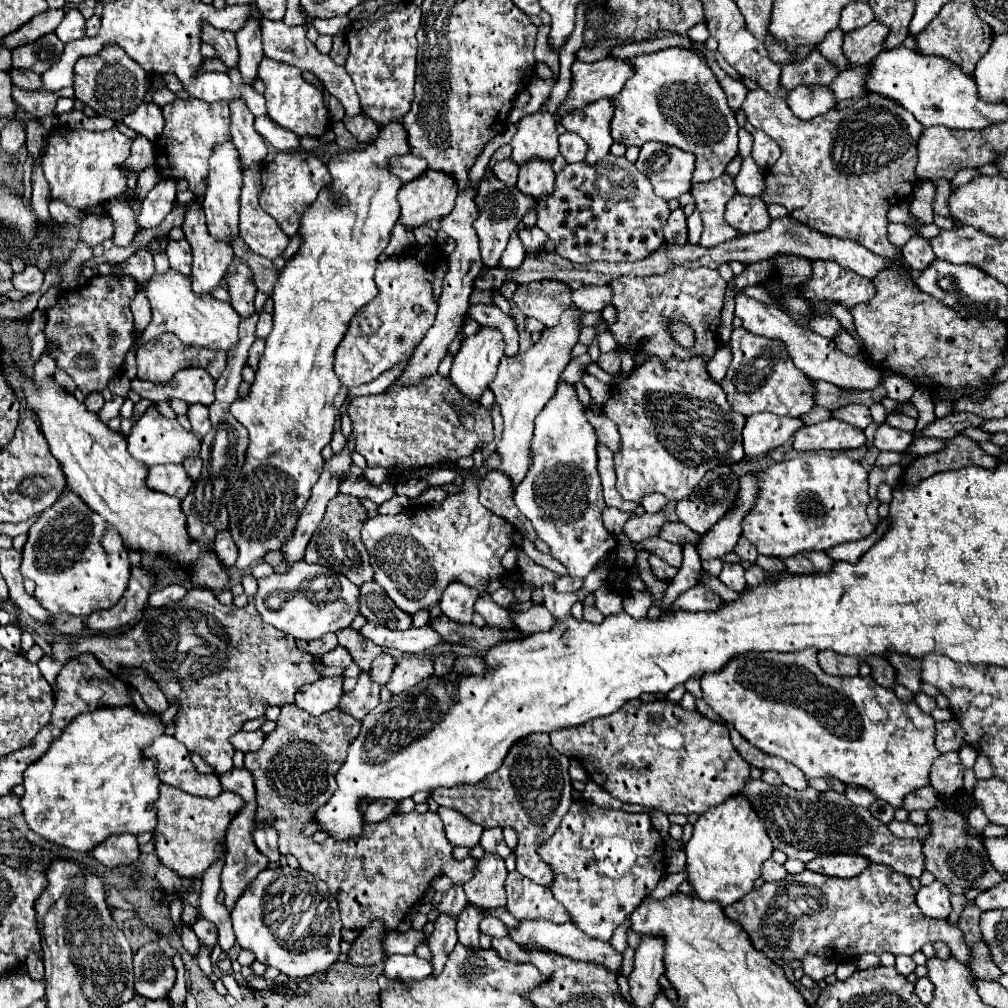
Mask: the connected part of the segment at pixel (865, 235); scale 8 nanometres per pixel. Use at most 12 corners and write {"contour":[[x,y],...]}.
{"contour":[[761,88],[747,122],[781,158],[761,200],[899,256],[887,212],[925,126],[867,92],[799,120]]}

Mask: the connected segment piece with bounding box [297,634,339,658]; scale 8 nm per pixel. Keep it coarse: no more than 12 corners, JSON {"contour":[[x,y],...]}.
{"contour":[[327,634],[319,640],[297,640],[299,650],[323,656],[335,648],[337,636]]}

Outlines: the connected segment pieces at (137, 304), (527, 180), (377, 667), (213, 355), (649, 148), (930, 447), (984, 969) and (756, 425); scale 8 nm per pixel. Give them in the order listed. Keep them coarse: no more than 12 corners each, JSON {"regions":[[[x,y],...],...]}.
{"regions":[[[143,292],[131,302],[135,338],[151,322],[151,306]],[[531,160],[519,170],[517,188],[539,198],[551,194],[551,160]],[[387,652],[373,660],[371,676],[383,686],[397,660]],[[173,332],[137,352],[137,378],[167,382],[183,368],[213,378],[225,352],[183,344]],[[663,142],[641,146],[635,166],[665,200],[691,190],[695,156]],[[919,438],[907,448],[921,456],[947,446],[943,438]],[[983,942],[971,948],[969,966],[981,980],[997,982],[1003,972]],[[770,412],[749,416],[743,428],[747,456],[785,444],[803,426]]]}

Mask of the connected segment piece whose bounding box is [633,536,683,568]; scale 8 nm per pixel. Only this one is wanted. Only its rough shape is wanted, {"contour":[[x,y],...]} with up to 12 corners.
{"contour":[[659,536],[633,543],[647,550],[669,566],[681,566],[681,546]]}

